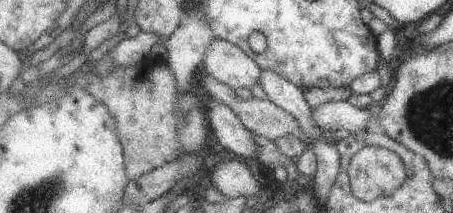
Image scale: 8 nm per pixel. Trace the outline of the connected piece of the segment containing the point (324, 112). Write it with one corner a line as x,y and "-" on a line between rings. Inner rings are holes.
347,99
321,103
311,108
310,117
314,125
322,131
347,129
351,134
366,129
366,124
374,113
370,107
353,106

